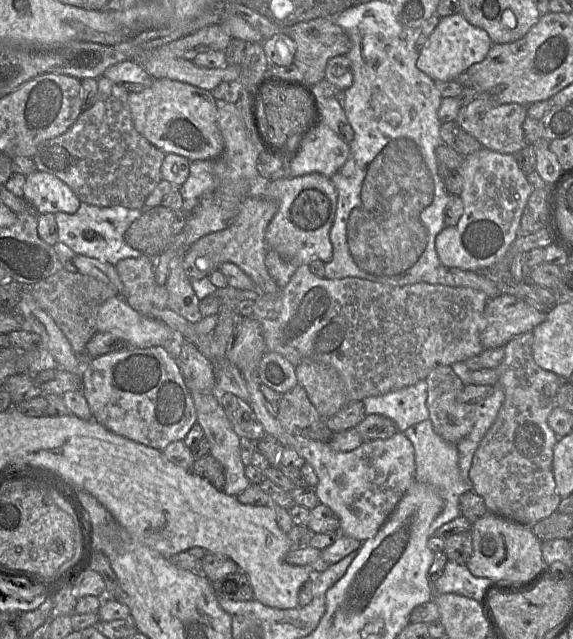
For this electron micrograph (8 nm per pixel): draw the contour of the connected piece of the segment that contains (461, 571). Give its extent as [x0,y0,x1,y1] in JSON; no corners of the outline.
[433,562,493,601]

